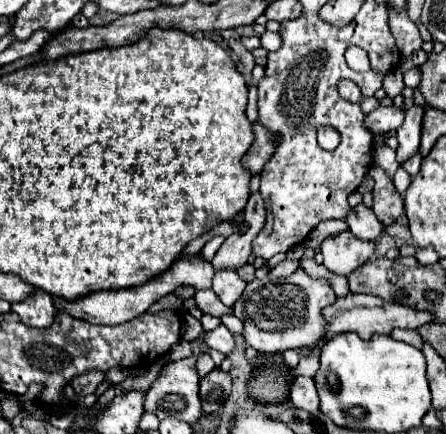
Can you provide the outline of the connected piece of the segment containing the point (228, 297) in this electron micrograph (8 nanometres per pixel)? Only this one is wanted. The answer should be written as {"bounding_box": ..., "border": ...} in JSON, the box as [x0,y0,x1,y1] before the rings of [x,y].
{"bounding_box":[213,270,245,306],"border":[[[233,270],[215,272],[215,276],[213,276],[213,292],[219,296],[219,300],[225,306],[231,306],[241,296],[243,288],[245,288],[245,282],[241,282],[237,272],[233,272]]]}

